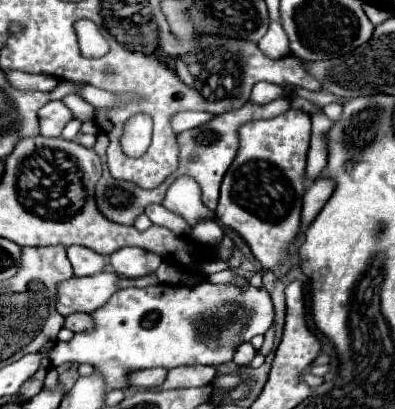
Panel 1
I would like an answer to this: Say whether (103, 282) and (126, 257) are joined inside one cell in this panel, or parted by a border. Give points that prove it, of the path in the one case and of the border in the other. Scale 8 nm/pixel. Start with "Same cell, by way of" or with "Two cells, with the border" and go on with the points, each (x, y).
Two cells, with the border (110, 269), (112, 271), (115, 271), (120, 277), (127, 277), (132, 279), (142, 278), (155, 273)

